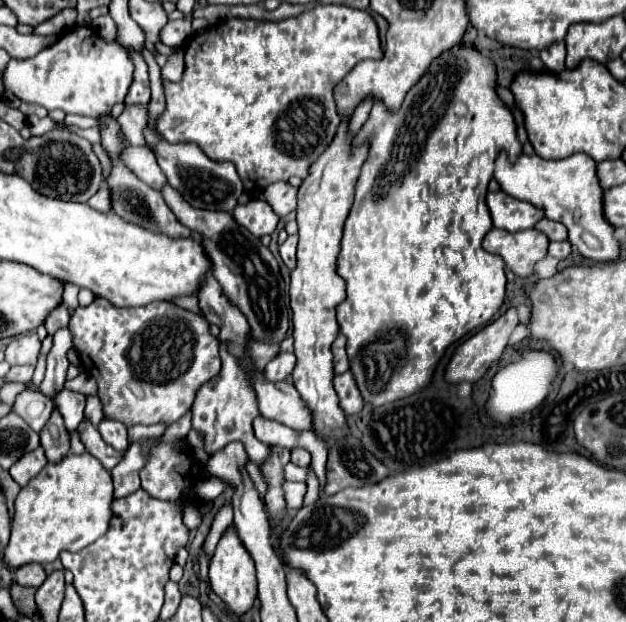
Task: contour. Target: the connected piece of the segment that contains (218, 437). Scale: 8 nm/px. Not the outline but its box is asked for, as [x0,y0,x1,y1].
[192,342,272,464]

